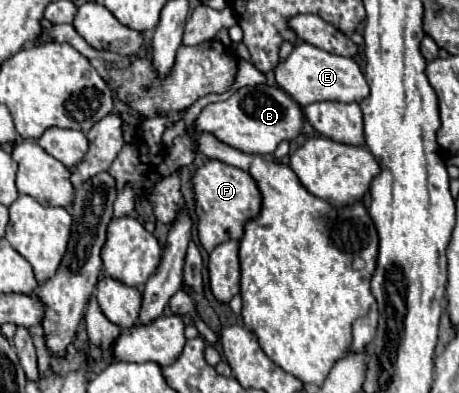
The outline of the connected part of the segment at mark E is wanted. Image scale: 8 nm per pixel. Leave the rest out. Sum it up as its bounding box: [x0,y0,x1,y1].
[275,41,369,105]

